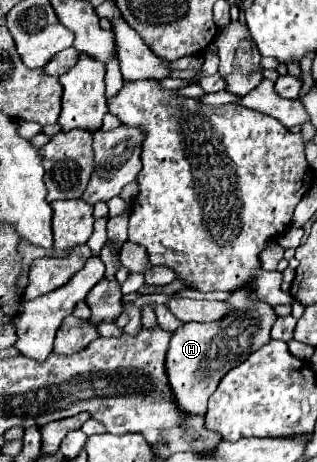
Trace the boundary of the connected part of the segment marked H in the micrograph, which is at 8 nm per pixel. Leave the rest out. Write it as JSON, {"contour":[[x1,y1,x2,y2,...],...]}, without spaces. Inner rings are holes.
{"contour":[[233,290,225,300,231,306,229,314,219,318,219,322,187,322,183,324,171,338,167,352,167,374,179,408,191,414,205,414,207,400,215,392,221,376,239,366,247,354,259,350,259,346,267,344,271,326,275,324,275,308,257,300,251,290],[203,368,209,368,211,374,205,374]]}

